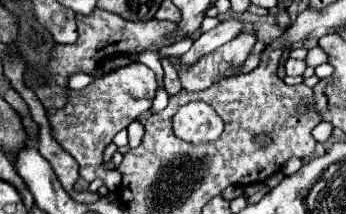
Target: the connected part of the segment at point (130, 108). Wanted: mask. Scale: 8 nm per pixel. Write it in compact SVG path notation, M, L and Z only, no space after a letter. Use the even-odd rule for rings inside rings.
M132 62L120 70L114 70L112 74L106 74L104 78L96 78L96 82L90 82L78 92L70 90L66 106L54 114L48 114L52 136L78 162L80 178L86 182L100 178L104 180L108 192L116 192L120 186L120 174L104 170L102 152L120 130L124 130L130 122L134 122L138 114L152 106L156 88L156 74L148 66Z

